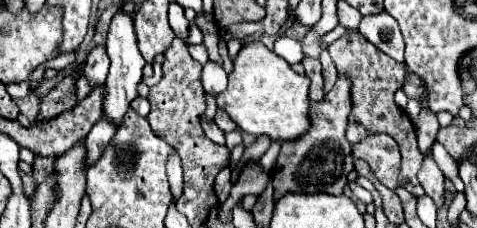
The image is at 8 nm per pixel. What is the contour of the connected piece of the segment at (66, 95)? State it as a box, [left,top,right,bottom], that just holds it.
[38,65,82,121]

